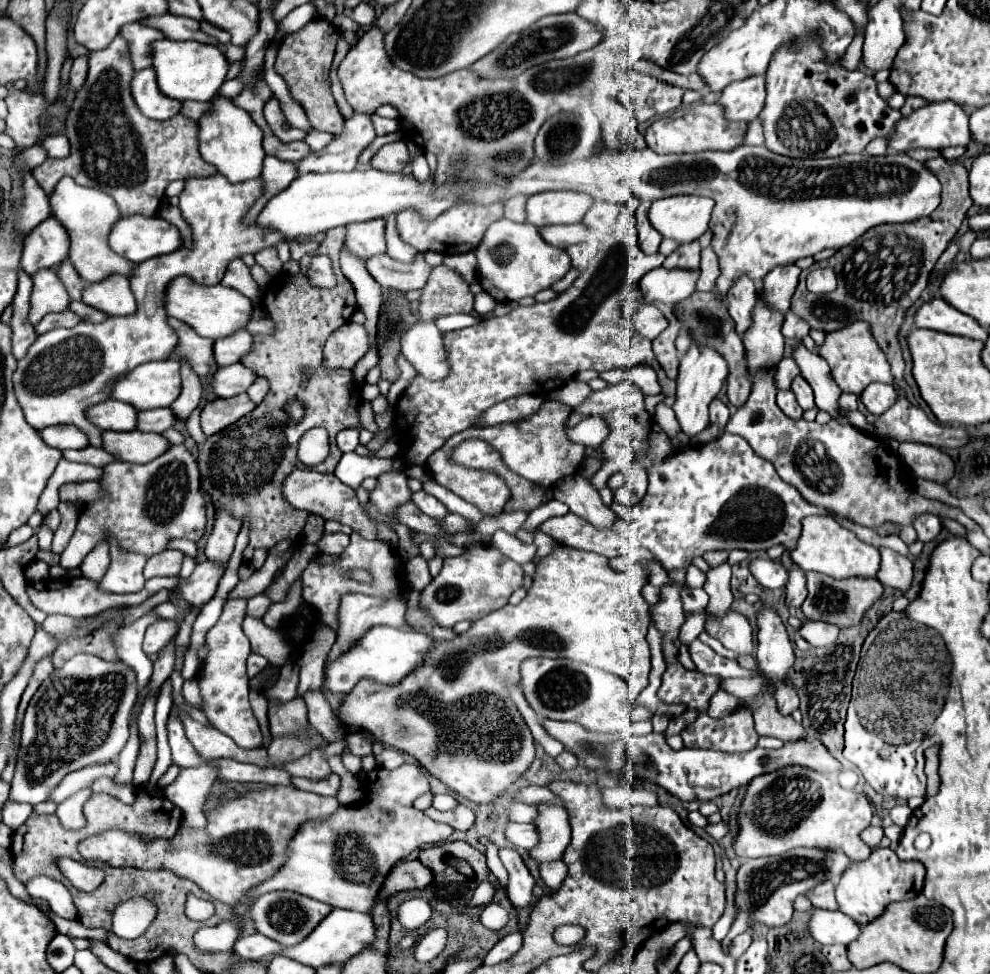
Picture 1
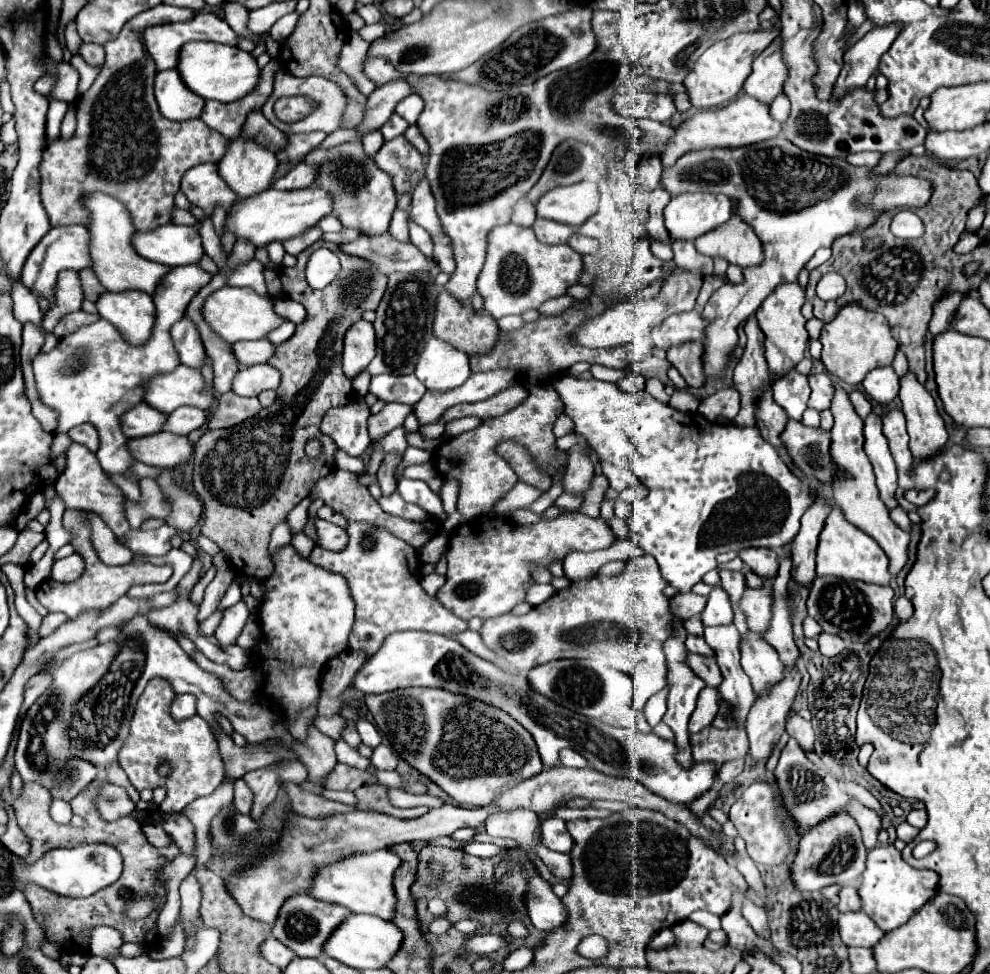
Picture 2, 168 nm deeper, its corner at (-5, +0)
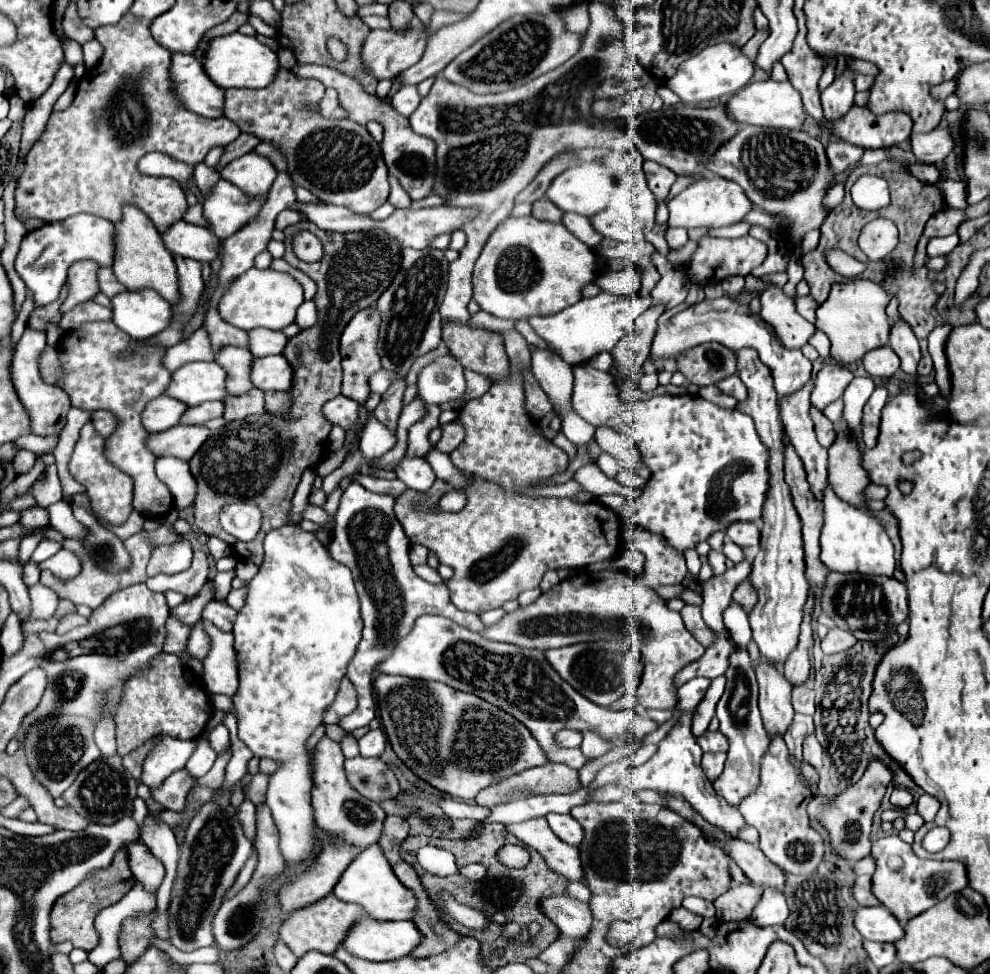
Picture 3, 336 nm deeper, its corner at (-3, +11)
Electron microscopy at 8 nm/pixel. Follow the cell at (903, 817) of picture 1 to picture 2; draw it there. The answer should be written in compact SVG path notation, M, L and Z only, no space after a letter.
M912 810L906 814L906 822L910 826L916 826L916 828L924 828L926 826L926 812L924 810Z

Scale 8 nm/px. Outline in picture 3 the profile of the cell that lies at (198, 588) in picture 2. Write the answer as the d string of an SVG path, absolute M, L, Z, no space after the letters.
M214 535L208 537L208 549L210 549L210 553L212 553L214 559L220 559L220 557L224 557L224 555L230 555L230 545L224 543L222 539L214 537Z

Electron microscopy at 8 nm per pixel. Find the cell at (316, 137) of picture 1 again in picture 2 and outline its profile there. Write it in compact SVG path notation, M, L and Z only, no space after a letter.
M312 132L312 134L290 134L288 140L290 144L278 152L278 160L290 160L290 162L300 162L304 154L308 154L314 146L318 146L326 138L326 132Z

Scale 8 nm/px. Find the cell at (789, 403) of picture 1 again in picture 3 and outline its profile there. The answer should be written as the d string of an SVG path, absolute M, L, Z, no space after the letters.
M730 297L722 299L704 299L702 303L688 305L680 303L670 311L664 311L658 319L658 329L650 347L650 357L654 361L662 359L676 359L680 353L708 343L708 341L718 341L726 345L732 351L738 351L742 347L754 347L760 355L760 361L772 369L774 385L778 395L790 395L798 391L808 379L812 371L812 363L802 355L800 349L786 351L782 343L778 343L778 337L774 335L774 329L768 323L760 321L760 315L750 313L746 303L738 303Z

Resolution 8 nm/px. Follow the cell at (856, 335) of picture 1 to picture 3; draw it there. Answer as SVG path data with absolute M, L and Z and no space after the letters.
M852 279L846 283L834 283L832 291L816 311L816 327L828 335L832 341L830 357L840 365L854 363L862 359L864 353L876 347L888 345L890 323L886 315L886 305L890 297L888 293L870 279Z

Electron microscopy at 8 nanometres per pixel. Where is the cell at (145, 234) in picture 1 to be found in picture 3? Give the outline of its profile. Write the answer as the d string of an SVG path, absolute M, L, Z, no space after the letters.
M178 221L162 237L166 249L174 255L184 255L200 263L212 263L218 257L220 239L208 227Z

